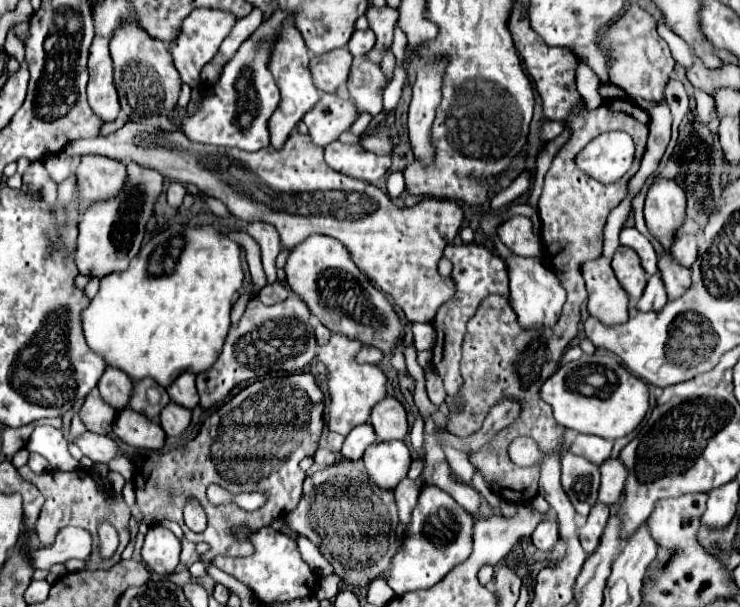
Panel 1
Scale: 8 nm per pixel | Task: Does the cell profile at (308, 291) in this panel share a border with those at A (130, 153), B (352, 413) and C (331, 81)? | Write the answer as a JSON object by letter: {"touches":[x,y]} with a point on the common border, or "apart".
{"A":{"touches":[351,260]},"B":{"touches":[349,338]},"C":"apart"}

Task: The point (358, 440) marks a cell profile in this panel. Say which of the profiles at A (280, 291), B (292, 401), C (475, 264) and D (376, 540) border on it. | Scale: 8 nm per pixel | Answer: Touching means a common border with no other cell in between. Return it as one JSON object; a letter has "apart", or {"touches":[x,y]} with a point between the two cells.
{"A":"apart","B":"apart","C":"apart","D":{"touches":[346,458]}}

